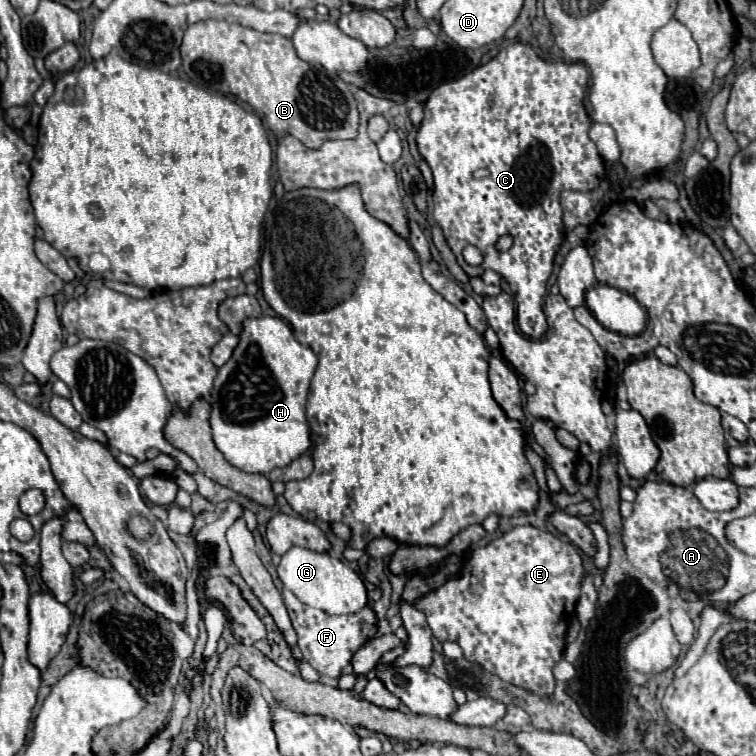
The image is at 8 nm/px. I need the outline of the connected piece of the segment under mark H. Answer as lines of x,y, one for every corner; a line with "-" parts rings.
278,316
250,318
240,334
234,356
218,368
212,390
212,434
224,458
252,474
284,468
312,446
304,404
308,402
318,356
300,344
290,326

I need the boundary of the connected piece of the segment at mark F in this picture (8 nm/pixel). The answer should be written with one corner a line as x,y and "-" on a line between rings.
286,588
282,590
282,596
284,596
284,604
288,608
292,626
298,634
298,648
302,652
302,658
324,676
338,678
342,668
350,662
350,656
364,644
364,638
368,638
376,632
376,616
370,606
366,606
366,608
362,608
362,612
356,612
350,616
330,616
322,610
302,604

